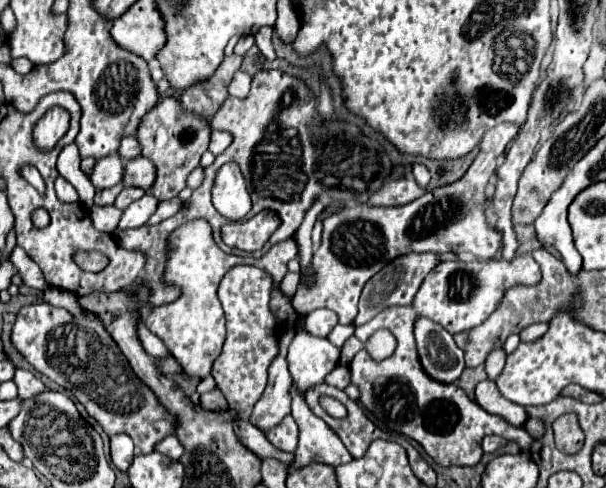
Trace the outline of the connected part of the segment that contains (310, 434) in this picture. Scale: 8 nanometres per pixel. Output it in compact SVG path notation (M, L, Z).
M294 385L290 387L290 397L292 397L292 417L300 427L300 443L296 449L294 469L304 467L312 461L330 463L332 467L350 461L352 455L344 449L340 437L308 409L304 397L298 393L298 389L294 389Z

